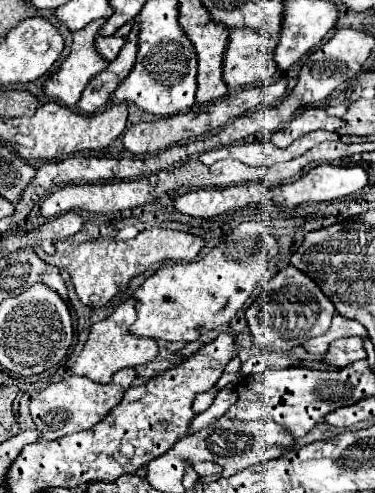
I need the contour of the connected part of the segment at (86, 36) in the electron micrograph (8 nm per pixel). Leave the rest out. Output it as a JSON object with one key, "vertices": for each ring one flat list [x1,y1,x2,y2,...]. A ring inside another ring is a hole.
{"vertices":[[101,18,101,20,93,20,93,22,87,24,85,28,73,32,73,44,71,44,71,50,69,50,69,56,67,56,67,58,61,62,61,66,47,78,44,87,45,96,49,96,49,98,53,98,53,100,57,100,57,102,61,102,61,104,65,104,67,108,73,108,73,106,79,102,79,96,81,96,81,92,85,90,85,86,87,86,87,82,91,80,91,76,95,76,97,72,101,72,101,70,107,66,107,62,93,50,93,48,95,48,95,46,93,46,93,40,95,40,95,36,97,36,97,32,99,32,99,28,101,28,103,22,105,22,103,18]]}

